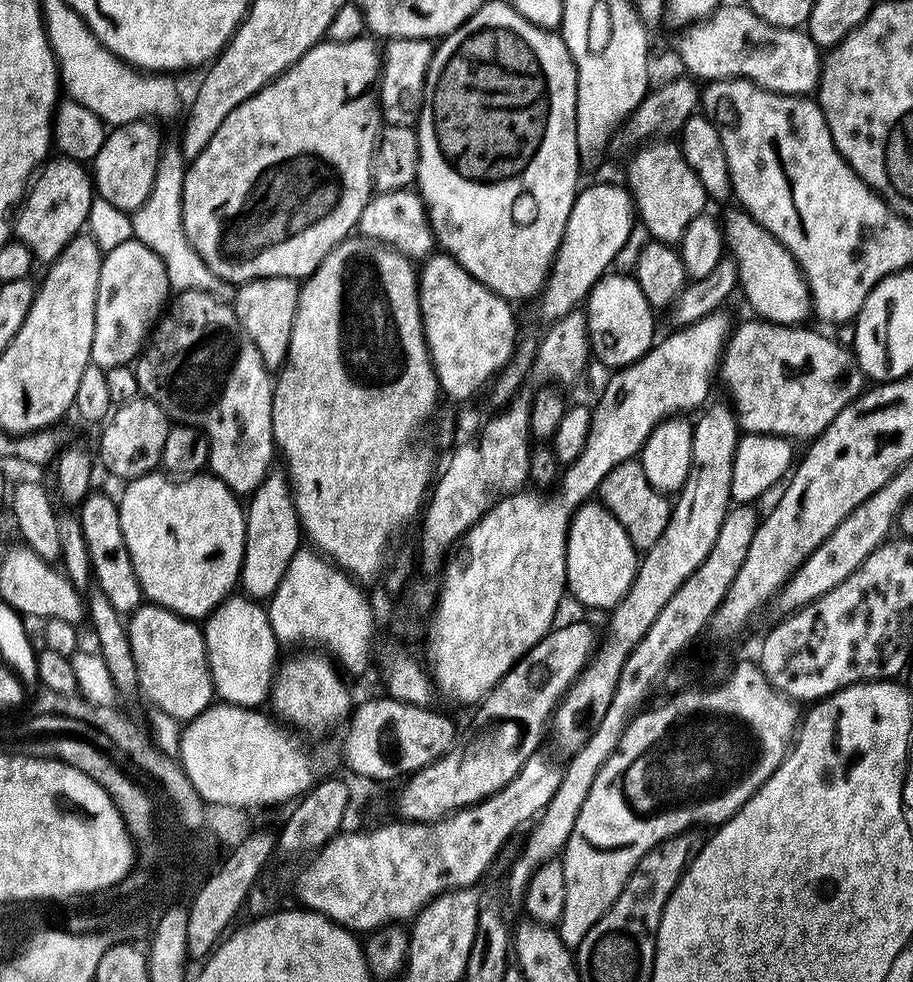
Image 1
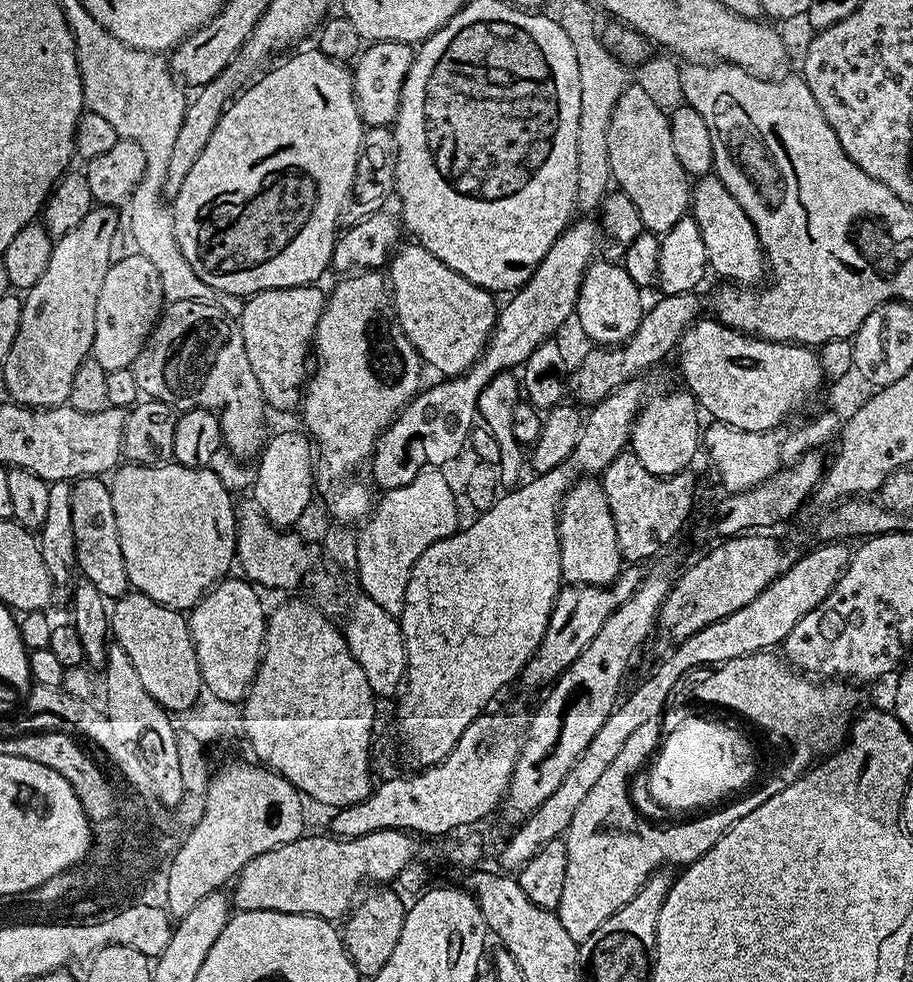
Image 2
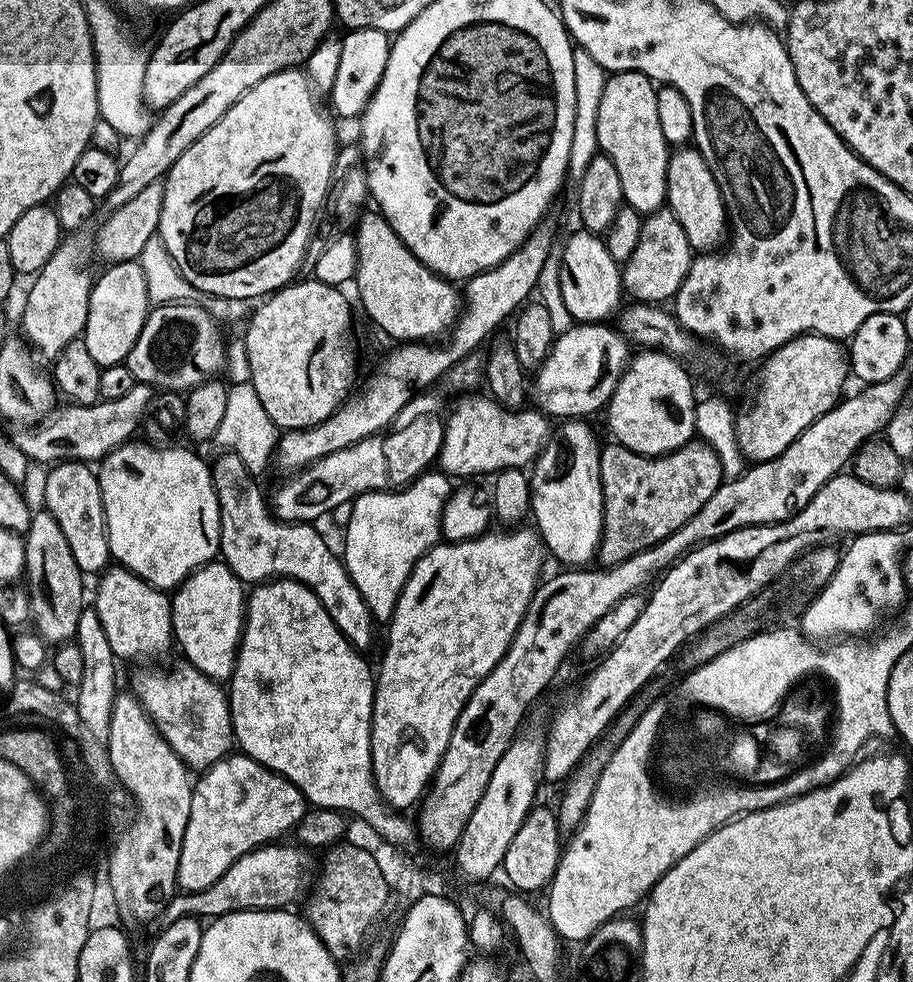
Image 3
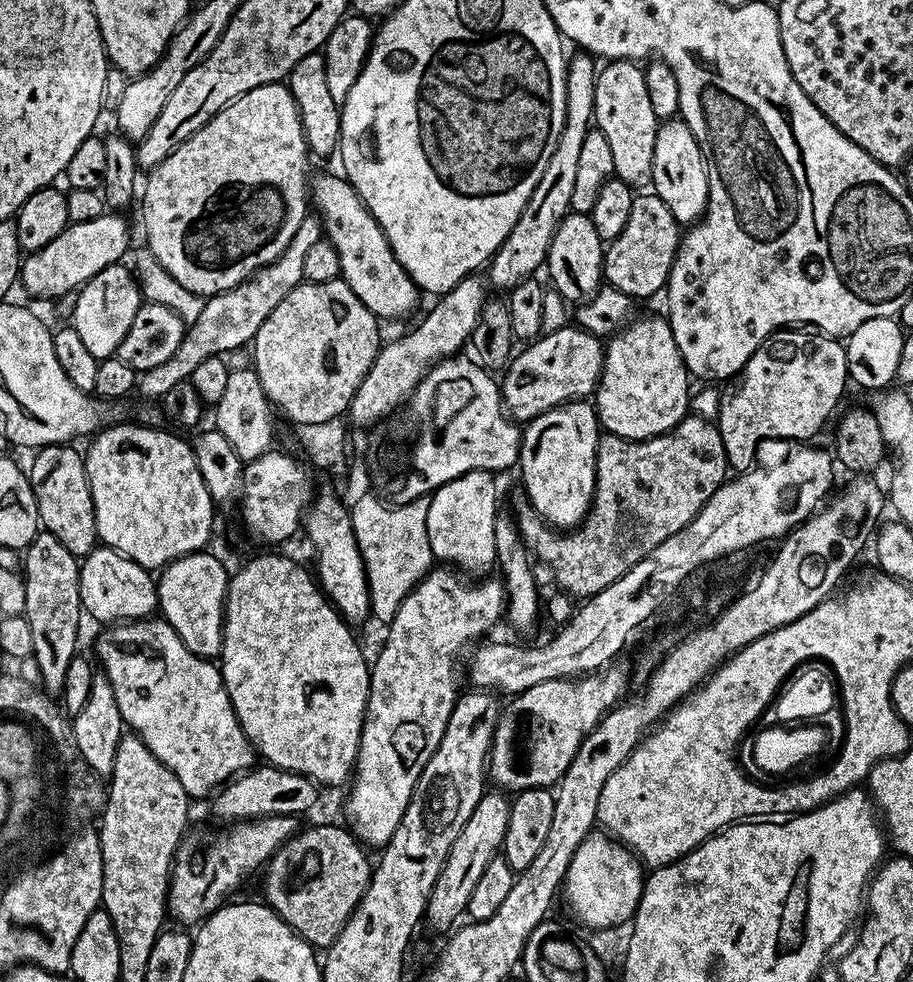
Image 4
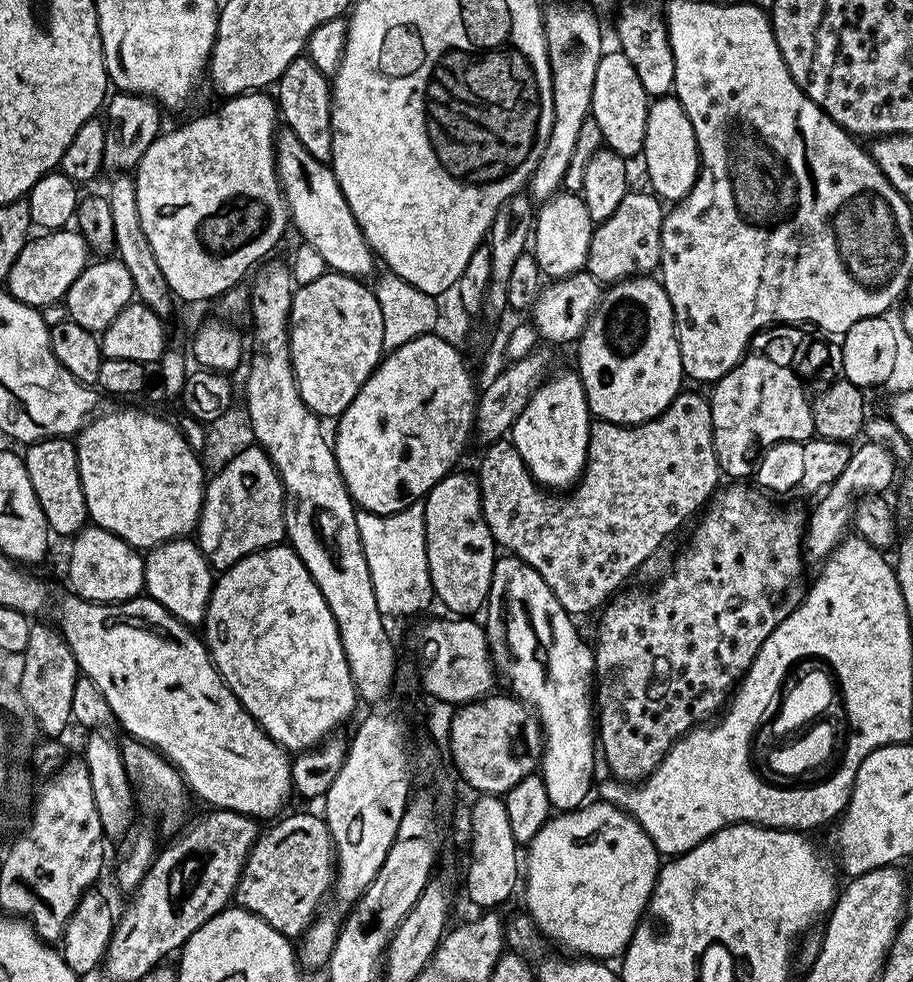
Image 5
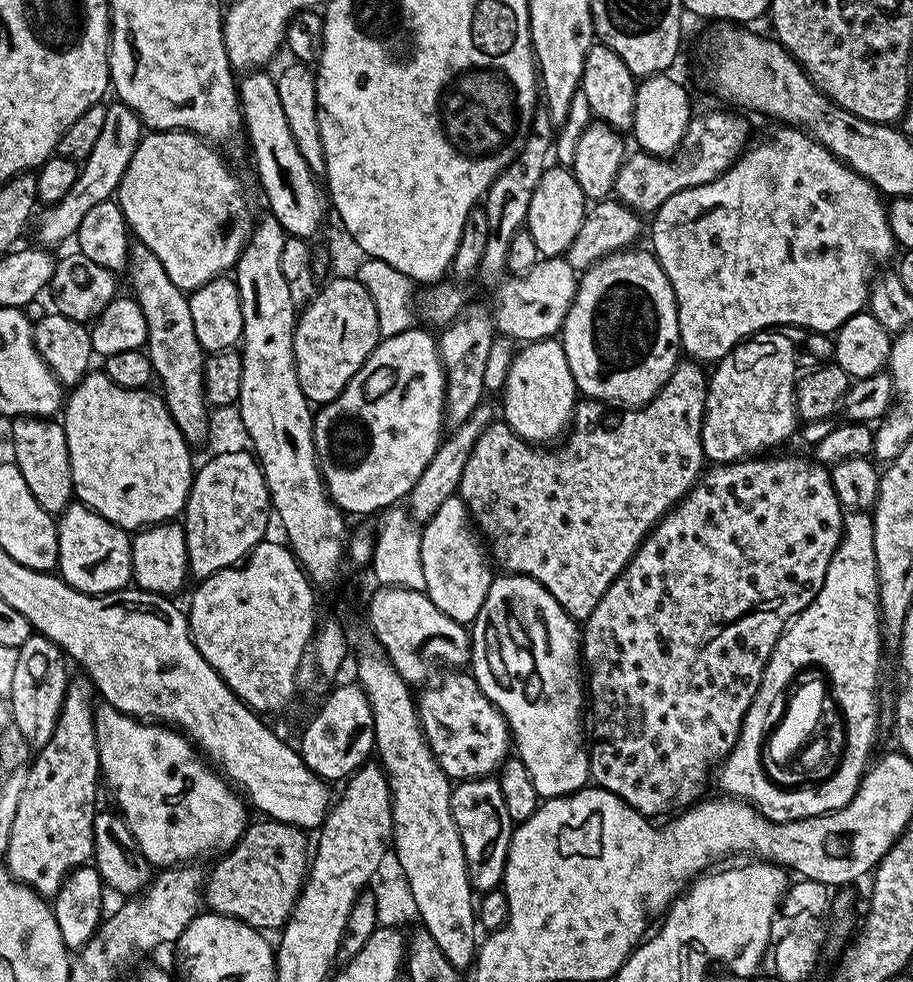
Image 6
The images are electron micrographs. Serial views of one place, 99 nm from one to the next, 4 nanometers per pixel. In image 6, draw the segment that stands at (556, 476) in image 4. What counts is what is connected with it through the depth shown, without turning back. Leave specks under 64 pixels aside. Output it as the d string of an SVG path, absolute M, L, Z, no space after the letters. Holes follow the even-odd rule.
M556 338L525 343L512 359L502 396L503 423L509 424L523 440L540 446L555 441L555 436L563 437L578 403L578 389L570 374L570 362L566 362L563 343Z

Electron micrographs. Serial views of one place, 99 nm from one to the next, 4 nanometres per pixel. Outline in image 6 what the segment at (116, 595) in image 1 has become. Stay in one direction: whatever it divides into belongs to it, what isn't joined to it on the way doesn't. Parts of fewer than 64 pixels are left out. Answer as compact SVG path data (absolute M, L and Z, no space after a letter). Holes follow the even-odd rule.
M21 416L13 419L11 424L11 459L18 466L18 470L22 470L22 478L26 478L30 494L34 494L34 502L38 502L38 506L42 506L42 510L47 512L53 514L63 512L74 500L70 454L66 446L63 423L52 418Z

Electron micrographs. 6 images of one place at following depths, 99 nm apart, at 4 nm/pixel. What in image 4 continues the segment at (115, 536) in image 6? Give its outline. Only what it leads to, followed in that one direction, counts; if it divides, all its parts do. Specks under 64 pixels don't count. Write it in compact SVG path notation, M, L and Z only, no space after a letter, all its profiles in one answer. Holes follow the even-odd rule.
M97 546L80 560L80 602L83 611L101 620L101 625L151 617L158 608L156 586L157 581L149 569L138 566L138 562L112 548Z

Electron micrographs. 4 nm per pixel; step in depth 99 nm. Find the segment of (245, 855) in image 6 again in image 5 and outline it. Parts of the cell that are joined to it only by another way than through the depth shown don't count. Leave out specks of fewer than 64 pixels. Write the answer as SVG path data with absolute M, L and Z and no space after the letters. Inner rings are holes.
M296 812L285 820L277 819L273 828L259 833L248 851L248 861L236 884L235 903L262 918L278 934L289 938L303 936L304 929L321 911L320 903L329 899L334 884L336 848L323 815Z

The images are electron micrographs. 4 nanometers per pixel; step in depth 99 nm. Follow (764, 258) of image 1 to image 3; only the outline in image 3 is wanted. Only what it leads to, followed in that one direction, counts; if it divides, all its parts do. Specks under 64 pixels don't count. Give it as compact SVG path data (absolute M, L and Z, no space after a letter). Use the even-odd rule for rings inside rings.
M680 146L669 155L666 186L667 207L671 208L674 218L682 222L682 230L686 230L686 242L690 242L693 253L717 251L730 232L728 211L724 208L724 199L718 190L718 182L714 182L710 166L706 166L702 154L695 147Z

